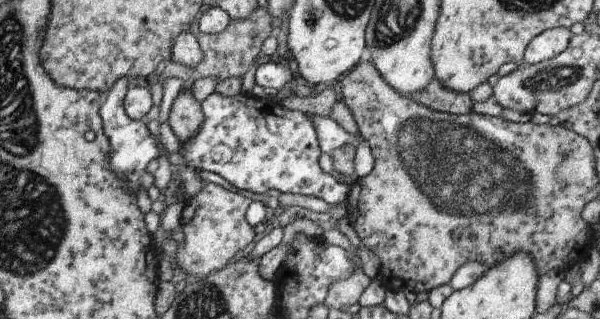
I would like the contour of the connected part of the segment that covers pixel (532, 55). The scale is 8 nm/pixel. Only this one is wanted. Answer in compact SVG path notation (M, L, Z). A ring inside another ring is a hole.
M553 28L535 36L524 50L521 62L537 64L549 60L567 48L571 32L567 28Z

